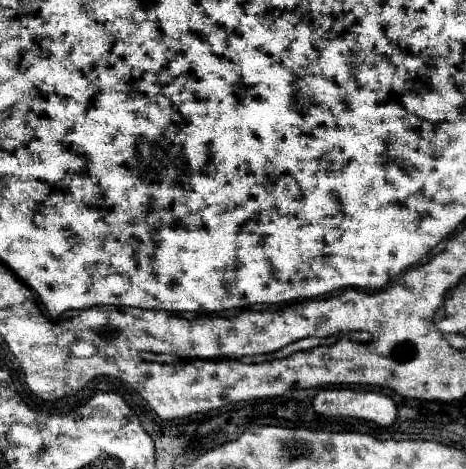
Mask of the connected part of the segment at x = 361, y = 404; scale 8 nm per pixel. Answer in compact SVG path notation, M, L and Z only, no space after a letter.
M327 388L319 390L313 398L313 408L321 416L359 418L377 426L391 426L397 418L395 402L375 390L353 390L353 388Z

